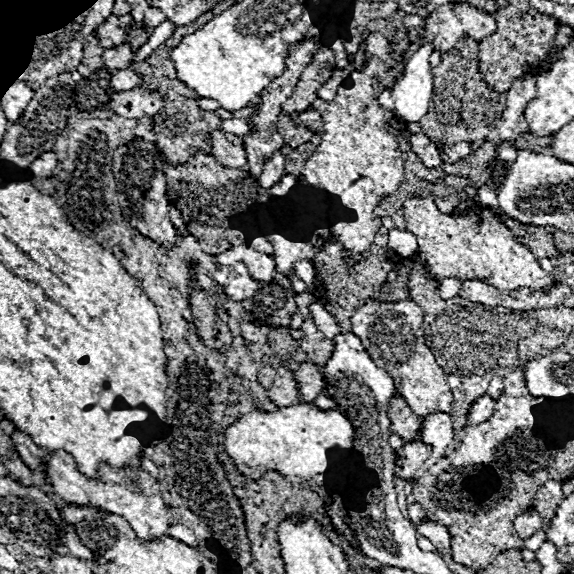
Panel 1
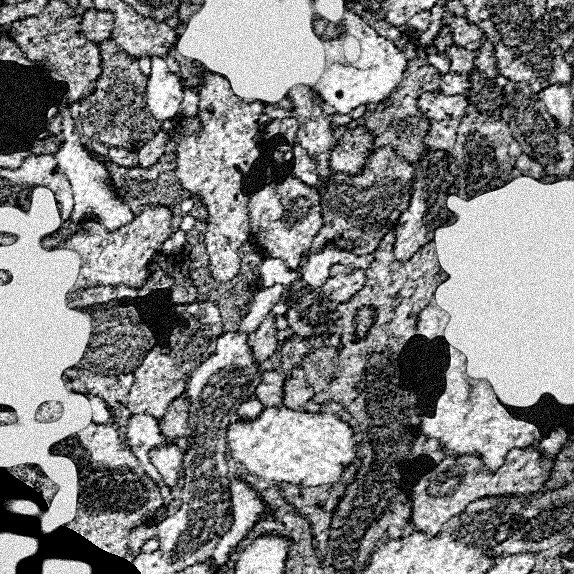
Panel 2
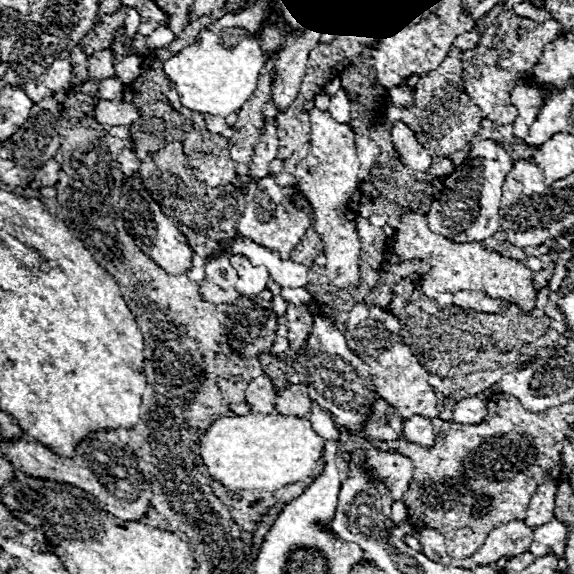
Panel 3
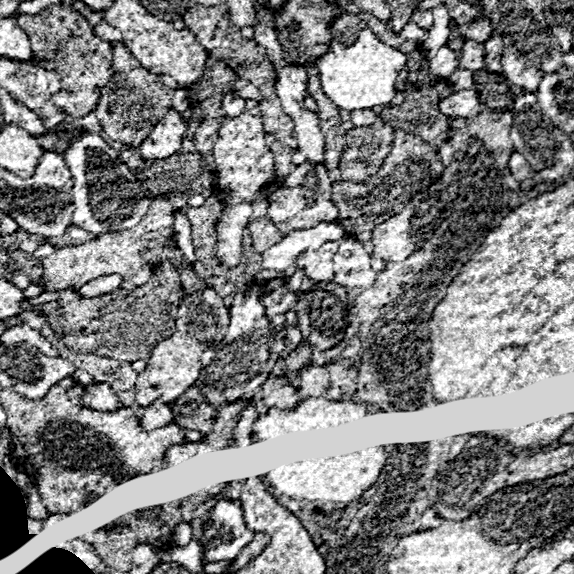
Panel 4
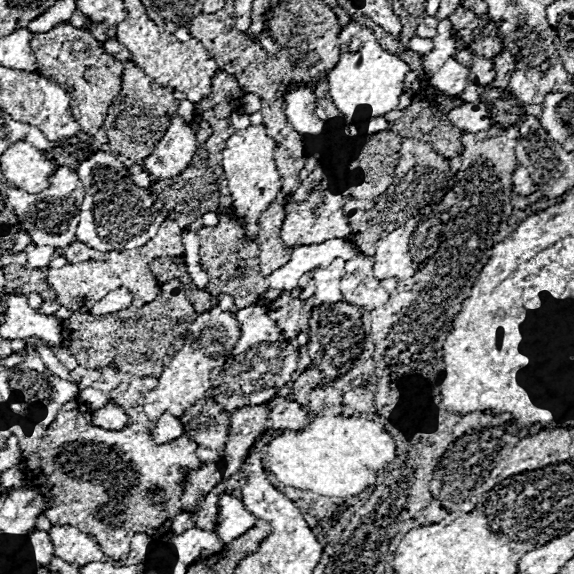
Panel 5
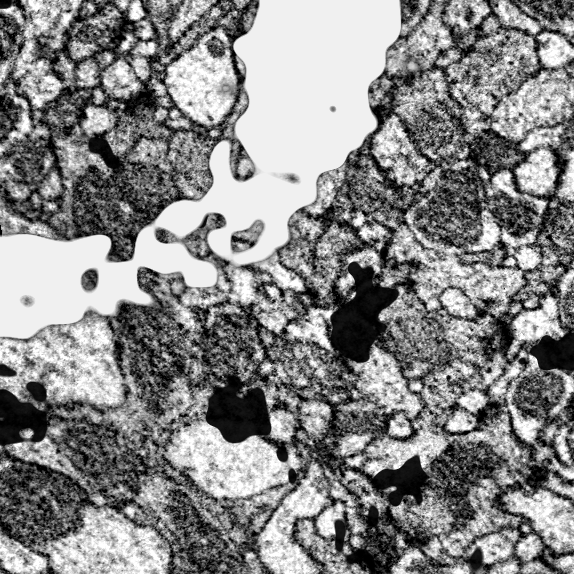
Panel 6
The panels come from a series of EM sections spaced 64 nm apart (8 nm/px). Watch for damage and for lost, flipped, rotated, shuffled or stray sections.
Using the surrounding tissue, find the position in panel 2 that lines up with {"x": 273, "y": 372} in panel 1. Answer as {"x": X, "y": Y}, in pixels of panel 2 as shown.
{"x": 300, "y": 372}

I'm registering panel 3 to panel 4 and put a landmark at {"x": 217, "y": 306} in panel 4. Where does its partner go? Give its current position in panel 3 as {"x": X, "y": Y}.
{"x": 351, "y": 322}

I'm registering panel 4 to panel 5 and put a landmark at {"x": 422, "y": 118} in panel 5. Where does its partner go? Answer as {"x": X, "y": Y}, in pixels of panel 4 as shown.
{"x": 419, "y": 109}

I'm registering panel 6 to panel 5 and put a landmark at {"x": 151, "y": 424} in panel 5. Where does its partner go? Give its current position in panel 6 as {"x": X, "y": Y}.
{"x": 422, "y": 424}

